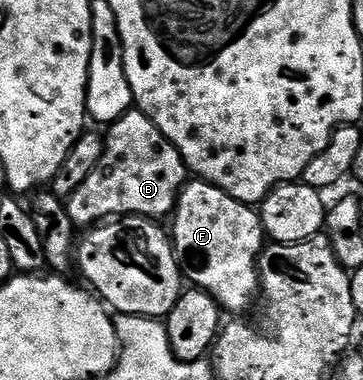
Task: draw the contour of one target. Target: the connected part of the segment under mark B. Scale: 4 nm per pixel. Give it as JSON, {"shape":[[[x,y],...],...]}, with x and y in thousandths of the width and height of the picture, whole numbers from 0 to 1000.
{"shape":[[[361,287],[298,337],[289,400],[251,466],[207,497],[185,529],[190,568],[223,603],[245,603],[314,571],[452,579],[488,553],[488,521],[515,479],[515,442],[493,392],[383,289]]]}

